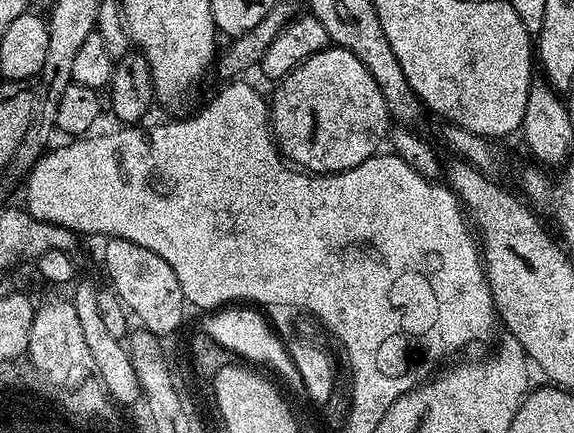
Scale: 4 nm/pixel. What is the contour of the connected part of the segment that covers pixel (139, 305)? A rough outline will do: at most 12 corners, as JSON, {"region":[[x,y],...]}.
{"region":[[103,244],[107,283],[143,331],[186,309],[178,274],[146,246]]}

